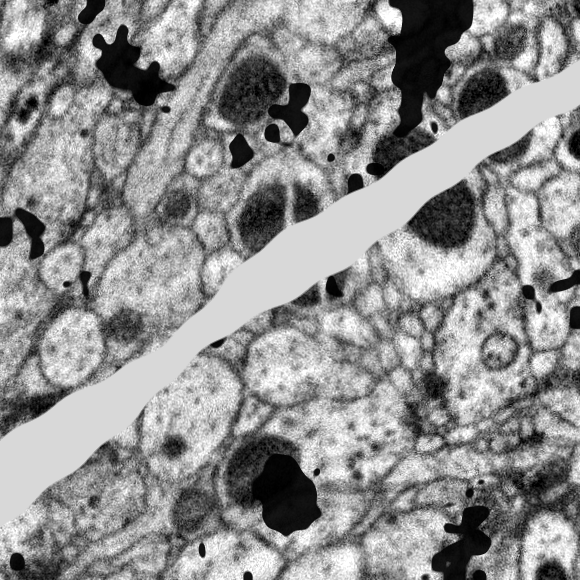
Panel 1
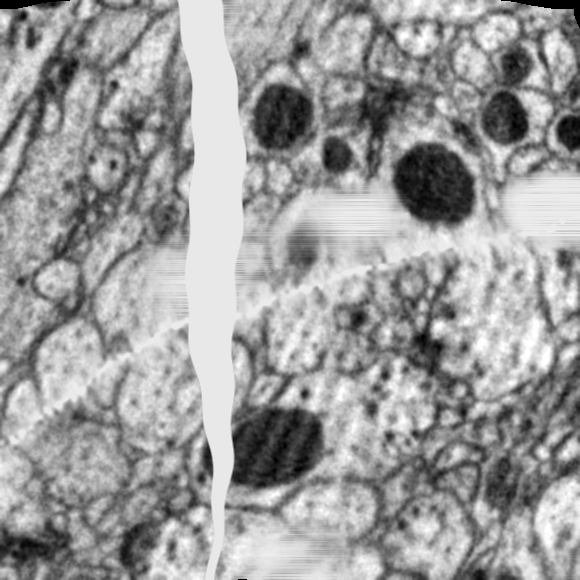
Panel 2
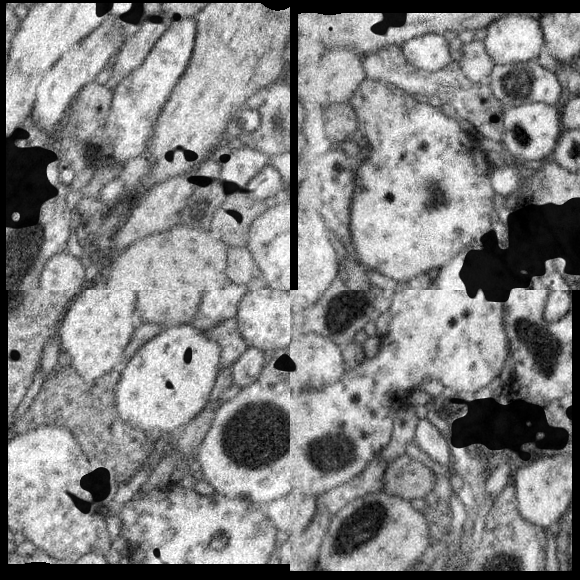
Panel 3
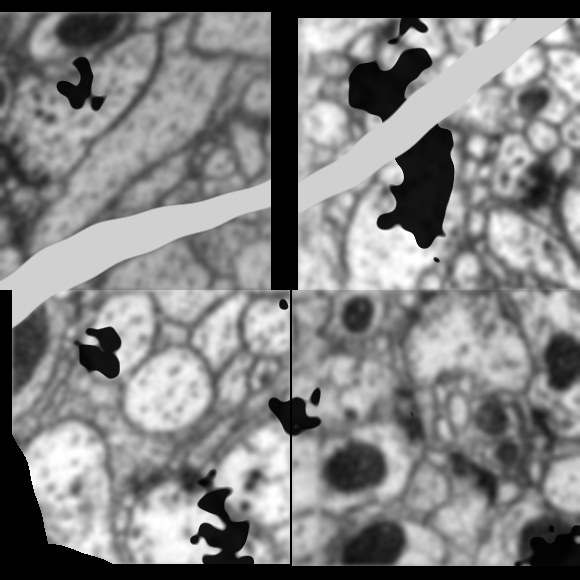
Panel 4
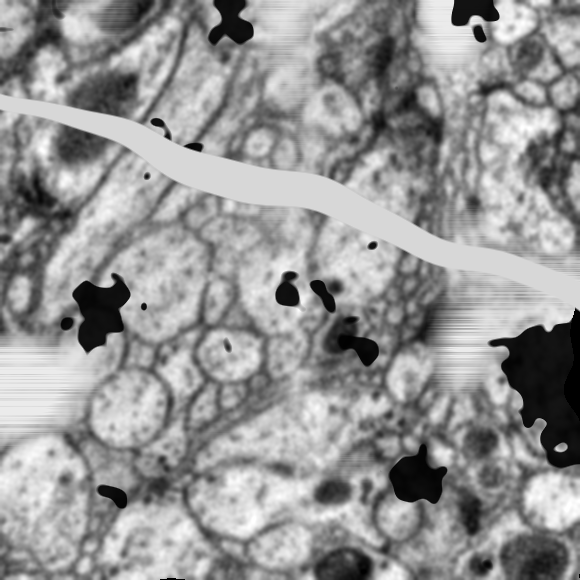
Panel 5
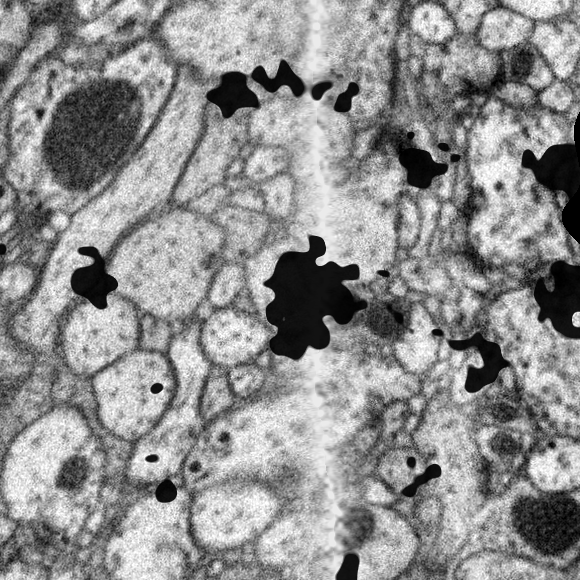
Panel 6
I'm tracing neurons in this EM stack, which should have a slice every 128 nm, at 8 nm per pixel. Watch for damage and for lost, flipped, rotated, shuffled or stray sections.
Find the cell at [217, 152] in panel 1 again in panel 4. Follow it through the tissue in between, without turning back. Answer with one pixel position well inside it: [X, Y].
[221, 164]

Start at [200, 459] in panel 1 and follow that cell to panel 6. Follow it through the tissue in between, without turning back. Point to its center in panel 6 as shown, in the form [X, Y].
[132, 396]

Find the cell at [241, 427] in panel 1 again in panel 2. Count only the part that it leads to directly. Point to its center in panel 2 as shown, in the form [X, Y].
[266, 387]

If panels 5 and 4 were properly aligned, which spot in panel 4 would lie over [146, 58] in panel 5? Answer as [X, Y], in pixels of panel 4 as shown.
[118, 69]

